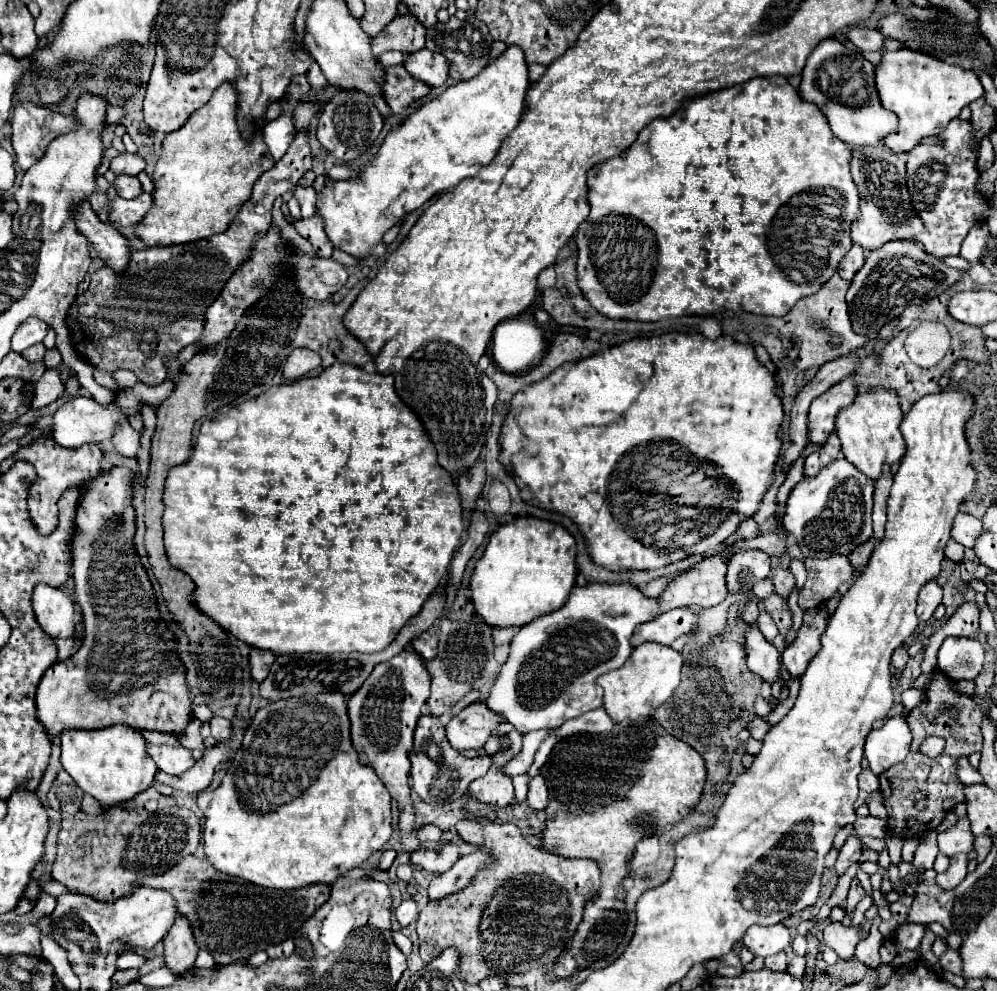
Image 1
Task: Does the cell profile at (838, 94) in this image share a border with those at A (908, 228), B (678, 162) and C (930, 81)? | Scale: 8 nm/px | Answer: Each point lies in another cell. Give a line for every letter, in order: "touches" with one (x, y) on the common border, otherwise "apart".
A: touches (869, 146)
B: touches (826, 117)
C: touches (885, 107)

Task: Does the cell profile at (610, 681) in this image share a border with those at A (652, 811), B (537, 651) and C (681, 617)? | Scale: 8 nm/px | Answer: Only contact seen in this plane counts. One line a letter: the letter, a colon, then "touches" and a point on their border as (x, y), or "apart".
A: touches (635, 721)
B: touches (608, 672)
C: touches (653, 641)

